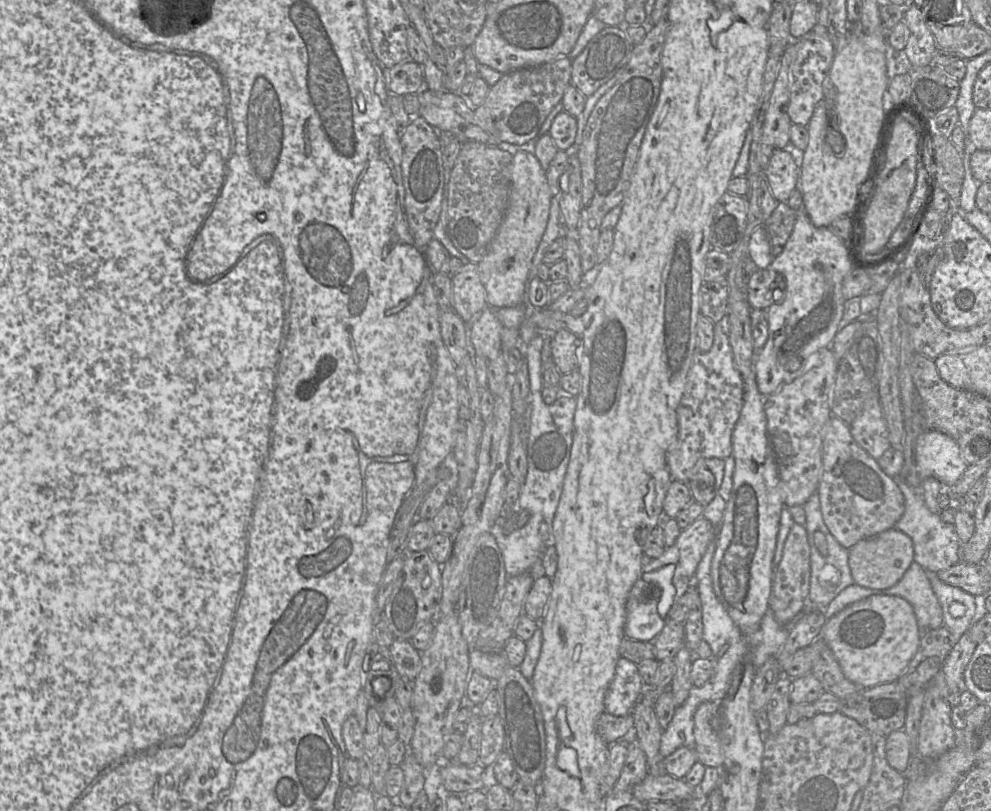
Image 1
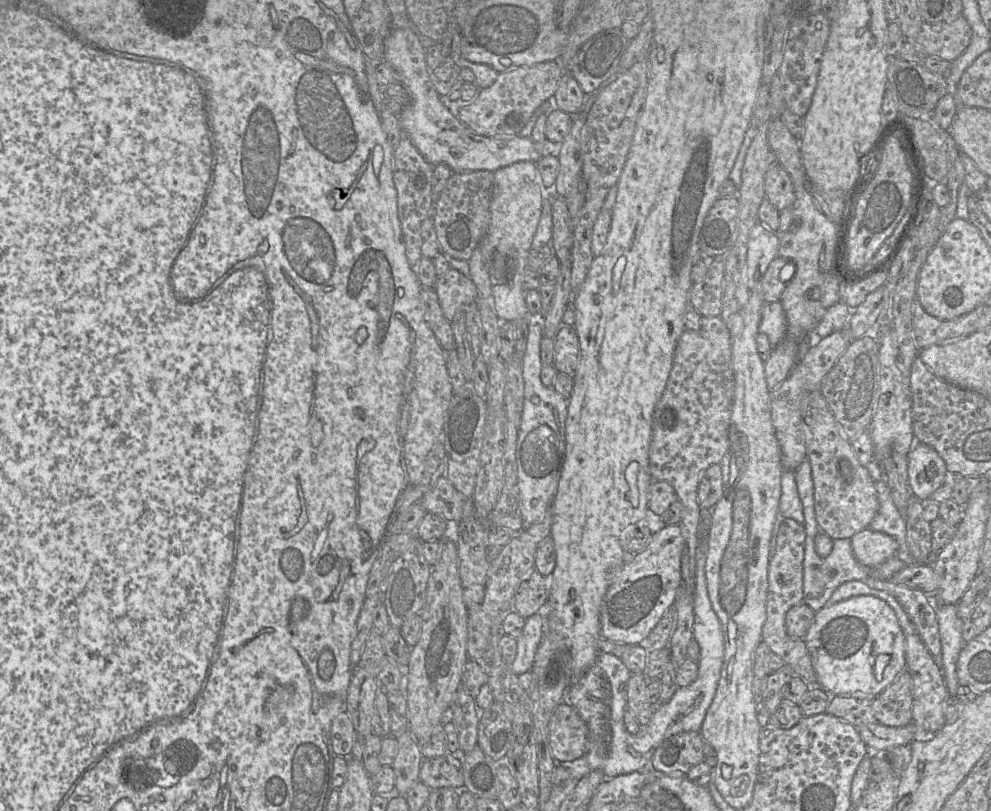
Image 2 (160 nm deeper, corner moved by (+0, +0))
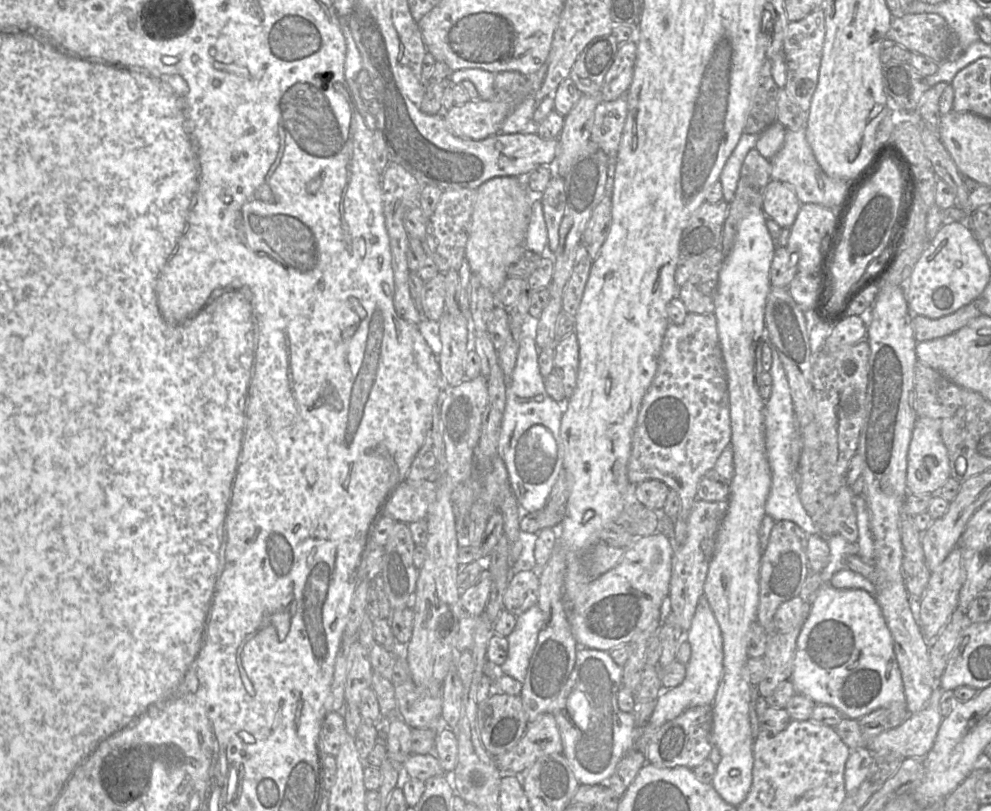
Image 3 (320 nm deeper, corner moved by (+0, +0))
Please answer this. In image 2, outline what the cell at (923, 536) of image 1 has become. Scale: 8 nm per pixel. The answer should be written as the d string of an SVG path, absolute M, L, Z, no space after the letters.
M885 480L875 481L875 487L876 487L876 491L877 491L879 506L878 506L878 510L877 510L876 515L874 516L874 518L871 521L869 527L867 527L867 528L871 528L871 529L873 529L875 531L878 531L878 532L883 532L883 533L888 534L889 536L893 537L899 545L896 556L898 558L901 558L902 561L906 565L907 564L927 564L927 563L931 563L934 560L934 558L935 558L935 556L937 555L938 552L934 552L933 555L931 556L931 558L925 563L916 563L915 560L912 558L912 556L910 554L910 551L909 551L909 548L908 548L907 540L906 540L906 518L905 518L905 514L902 513L900 510L898 510L898 508L895 506L895 504L892 500L892 497L891 497L890 489L889 489L886 481Z

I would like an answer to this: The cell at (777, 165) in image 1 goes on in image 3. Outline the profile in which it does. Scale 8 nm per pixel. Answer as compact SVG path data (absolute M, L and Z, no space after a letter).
M771 179L764 191L762 210L781 228L791 228L801 207L789 184Z

